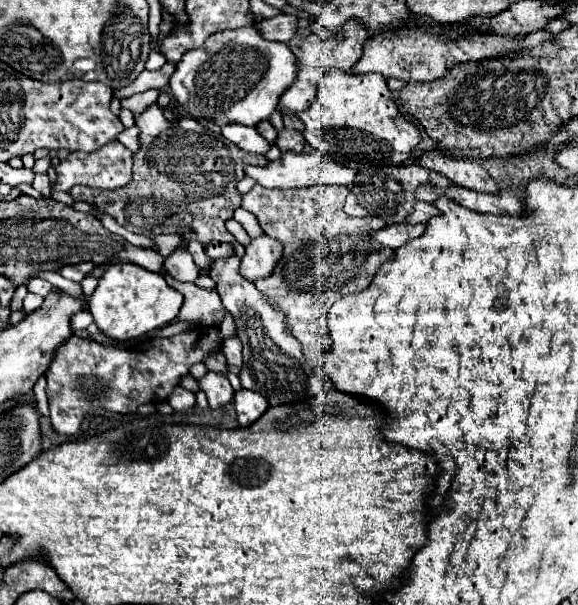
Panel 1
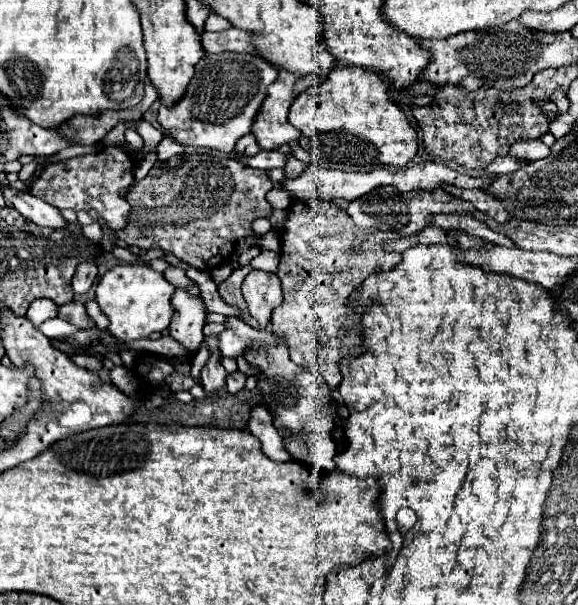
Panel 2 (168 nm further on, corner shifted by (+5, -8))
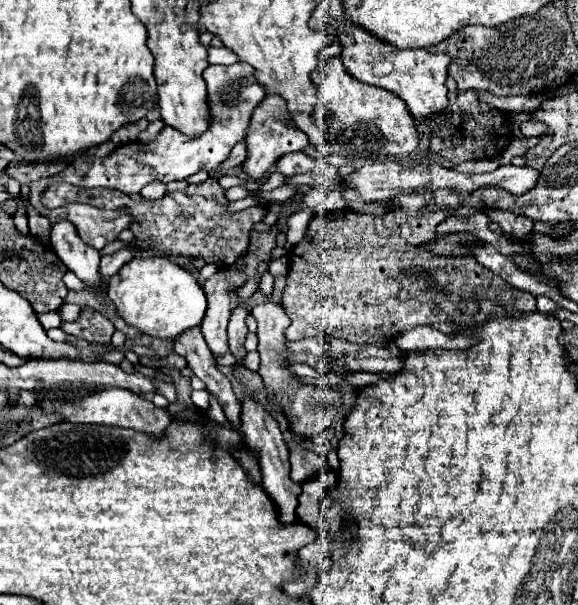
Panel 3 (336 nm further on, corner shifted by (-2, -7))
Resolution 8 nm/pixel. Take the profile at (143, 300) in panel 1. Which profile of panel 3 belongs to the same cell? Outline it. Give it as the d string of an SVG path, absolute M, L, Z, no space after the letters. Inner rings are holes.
M162 256L134 258L108 280L108 298L116 314L132 328L152 338L176 338L186 328L198 326L206 312L206 296L198 280L182 266Z

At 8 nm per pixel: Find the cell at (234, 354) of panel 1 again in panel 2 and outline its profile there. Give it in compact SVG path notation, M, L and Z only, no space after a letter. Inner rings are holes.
M235 371L235 373L227 375L227 391L231 395L237 395L243 387L245 387L245 375L241 371Z

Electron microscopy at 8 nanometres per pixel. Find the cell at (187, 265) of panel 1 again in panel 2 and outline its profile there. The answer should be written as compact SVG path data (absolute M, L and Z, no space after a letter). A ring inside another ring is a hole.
M177 287L173 295L173 307L175 315L169 325L169 335L183 345L185 351L189 351L191 357L199 351L203 343L203 325L205 325L205 311L203 301L199 297L191 297L185 289Z

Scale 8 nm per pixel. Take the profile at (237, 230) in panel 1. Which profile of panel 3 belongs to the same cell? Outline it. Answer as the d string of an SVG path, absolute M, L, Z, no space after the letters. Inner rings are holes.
M282 256L280 258L272 258L269 264L269 271L275 276L277 276L278 274L288 274L288 258L286 256Z

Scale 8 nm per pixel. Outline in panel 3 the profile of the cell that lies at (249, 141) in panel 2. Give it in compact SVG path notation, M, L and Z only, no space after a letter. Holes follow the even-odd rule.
M238 142L238 144L232 148L228 160L224 160L224 164L220 164L220 174L226 174L230 168L240 166L240 164L246 160L246 156L248 156L246 144L244 144L244 142Z

